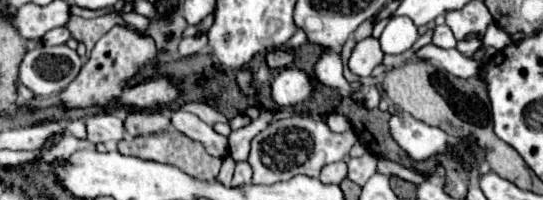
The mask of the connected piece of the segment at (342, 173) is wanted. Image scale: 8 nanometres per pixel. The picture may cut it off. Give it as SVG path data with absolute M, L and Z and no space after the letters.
M333 162L333 164L327 164L323 170L321 170L321 176L319 180L323 184L341 184L343 180L347 178L347 164L345 162Z

